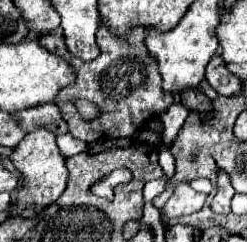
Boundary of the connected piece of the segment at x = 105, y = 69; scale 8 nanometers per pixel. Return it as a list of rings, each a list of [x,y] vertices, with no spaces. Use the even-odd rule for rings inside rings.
[[[60,28],[56,32],[44,32],[44,36],[38,38],[38,42],[48,48],[50,52],[60,54],[68,64],[76,68],[76,84],[60,90],[56,104],[60,106],[60,112],[64,114],[66,122],[70,124],[70,134],[84,142],[96,142],[100,138],[112,136],[132,136],[138,132],[150,118],[156,118],[166,112],[166,108],[174,102],[174,96],[168,96],[164,88],[160,88],[160,70],[156,68],[156,62],[148,56],[148,50],[144,48],[144,28],[132,28],[132,32],[126,38],[112,36],[108,28],[100,28],[100,50],[102,54],[96,60],[84,62],[76,60],[72,52],[68,52],[68,46],[64,44],[64,34]],[[74,100],[92,100],[96,108],[100,110],[100,116],[96,120],[82,120],[80,112],[76,112]]]

